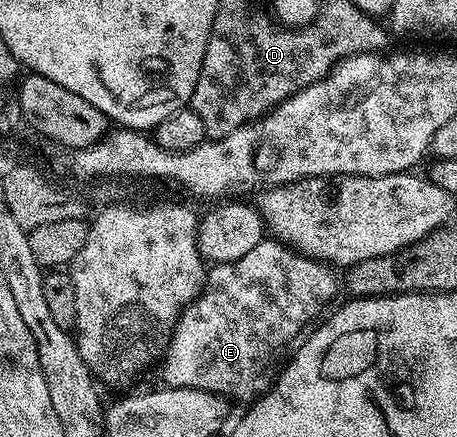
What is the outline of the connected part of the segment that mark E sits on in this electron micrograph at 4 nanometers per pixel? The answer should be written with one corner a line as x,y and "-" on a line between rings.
277,240
256,244
256,248
240,256
240,260
211,265
206,271
202,291
182,309
174,325
168,349
161,359
162,382
176,389
200,389
227,400
235,398
241,404
261,398
280,373
286,345
311,325
310,318
316,317
318,309
332,301
334,293
340,290
339,275
337,278
333,273
337,274
327,263
300,254

